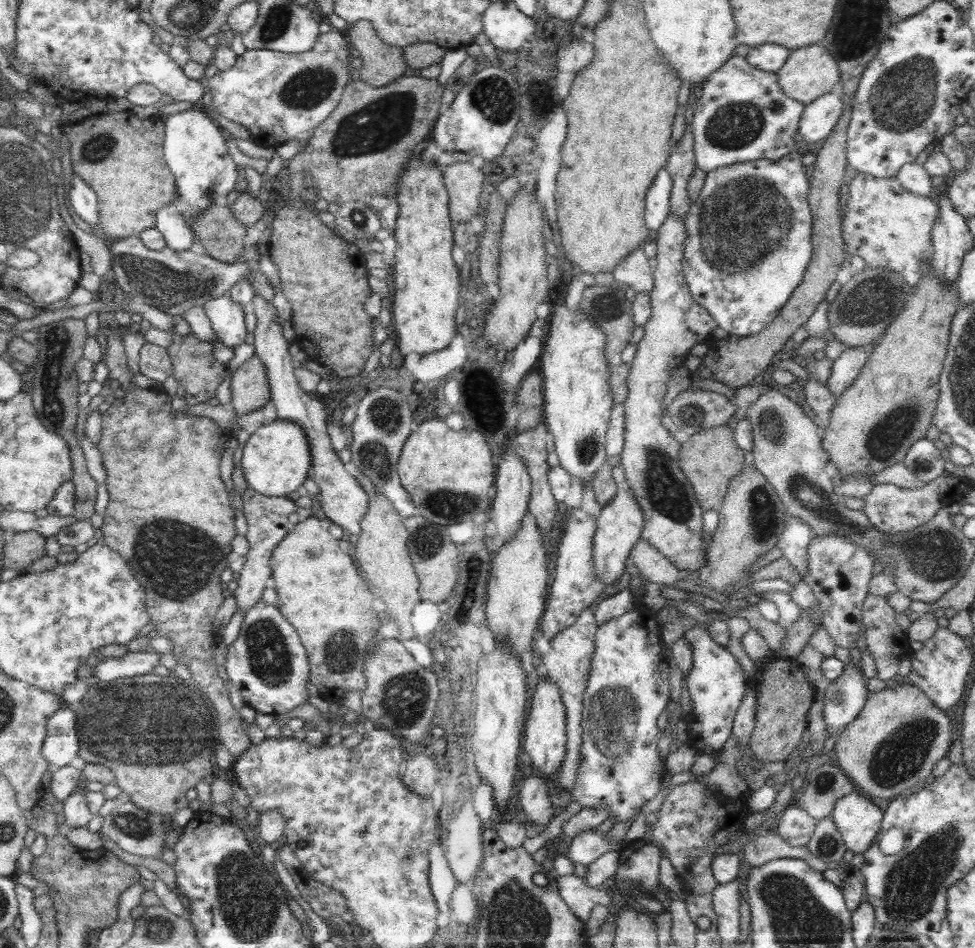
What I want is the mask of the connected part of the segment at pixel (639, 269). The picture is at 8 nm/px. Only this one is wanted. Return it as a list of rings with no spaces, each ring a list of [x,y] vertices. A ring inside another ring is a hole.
[[[641,246],[632,250],[624,260],[616,264],[613,276],[621,286],[627,286],[630,295],[638,292],[649,295],[653,291],[653,272],[648,259]]]

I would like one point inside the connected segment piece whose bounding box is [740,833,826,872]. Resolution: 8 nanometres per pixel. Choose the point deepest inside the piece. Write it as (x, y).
(761, 849)

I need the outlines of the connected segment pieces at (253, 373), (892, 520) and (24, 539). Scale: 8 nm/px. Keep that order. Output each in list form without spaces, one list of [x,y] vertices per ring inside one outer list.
[[[256,355],[237,367],[237,370],[233,372],[231,382],[232,401],[230,407],[239,416],[260,410],[271,401],[266,368]]]
[[[945,473],[937,479],[930,480],[926,486],[917,488],[900,488],[892,483],[878,483],[863,498],[864,514],[874,527],[886,533],[896,534],[914,529],[930,521],[938,510],[948,507],[952,501],[950,492],[954,492],[958,479],[958,476]]]
[[[36,531],[17,532],[12,541],[3,546],[1,567],[18,573],[26,572],[30,562],[46,555],[46,539]]]

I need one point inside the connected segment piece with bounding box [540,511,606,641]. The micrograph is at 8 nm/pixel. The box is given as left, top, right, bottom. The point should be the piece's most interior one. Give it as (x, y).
(575, 588)

